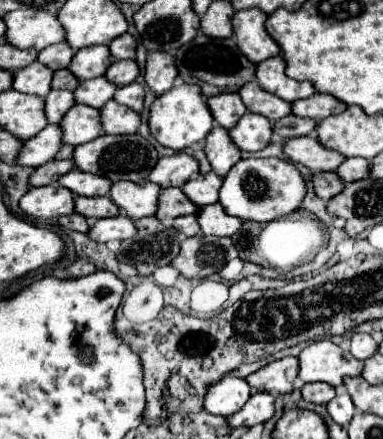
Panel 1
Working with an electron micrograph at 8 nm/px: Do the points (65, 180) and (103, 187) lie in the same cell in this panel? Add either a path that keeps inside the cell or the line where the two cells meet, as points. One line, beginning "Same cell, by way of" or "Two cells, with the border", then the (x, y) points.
Same cell, by way of (74, 183)

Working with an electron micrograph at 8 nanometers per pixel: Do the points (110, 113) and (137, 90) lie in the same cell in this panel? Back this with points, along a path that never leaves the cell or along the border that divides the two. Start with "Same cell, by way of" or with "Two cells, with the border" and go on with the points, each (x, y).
Two cells, with the border (113, 100), (117, 101), (118, 103), (121, 103), (122, 105), (126, 105), (126, 107), (129, 107), (130, 109), (136, 111), (136, 113), (140, 114)

